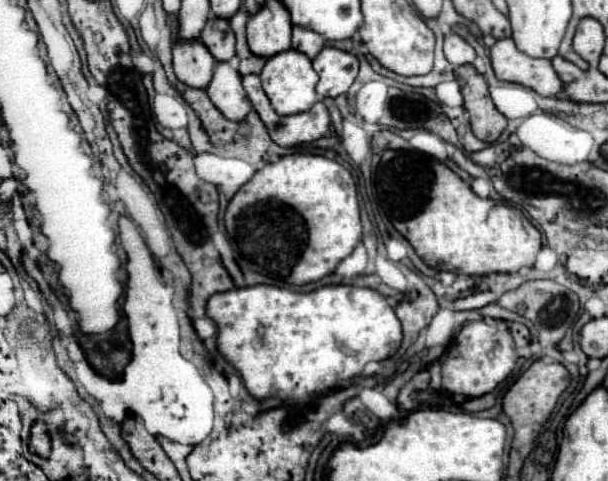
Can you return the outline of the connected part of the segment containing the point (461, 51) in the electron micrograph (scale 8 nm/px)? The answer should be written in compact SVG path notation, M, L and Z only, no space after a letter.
M450 33L446 35L446 41L444 41L444 55L446 59L458 67L458 65L464 65L464 63L472 63L476 59L476 51L474 47L464 41L458 33Z

